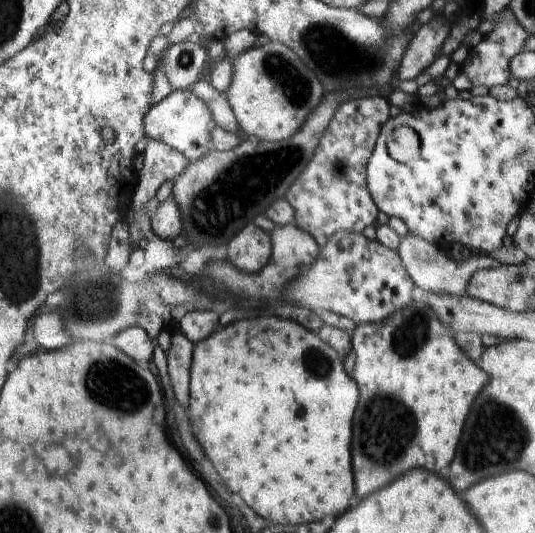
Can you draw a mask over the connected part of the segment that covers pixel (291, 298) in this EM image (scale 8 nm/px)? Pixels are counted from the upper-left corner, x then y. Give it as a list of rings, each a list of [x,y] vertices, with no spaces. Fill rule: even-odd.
[[[339,230],[330,236],[329,240],[320,249],[316,262],[306,272],[302,272],[298,278],[285,287],[282,300],[300,307],[306,307],[314,311],[317,309],[330,310],[334,314],[345,316],[359,324],[378,324],[392,316],[398,310],[404,310],[412,302],[414,283],[398,252],[382,246],[378,240],[365,238],[361,233]]]

